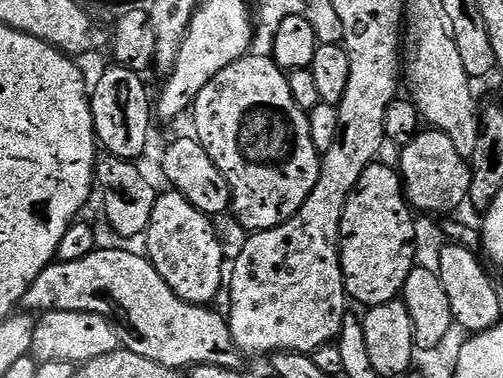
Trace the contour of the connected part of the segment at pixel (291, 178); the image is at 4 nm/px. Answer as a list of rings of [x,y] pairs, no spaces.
[[[247,54],[228,65],[194,99],[190,116],[196,122],[195,138],[206,149],[210,161],[218,165],[222,177],[230,185],[231,214],[250,233],[269,231],[294,217],[318,185],[321,152],[316,150],[314,137],[310,137],[308,112],[303,111],[290,97],[290,85],[285,72],[267,54]]]

